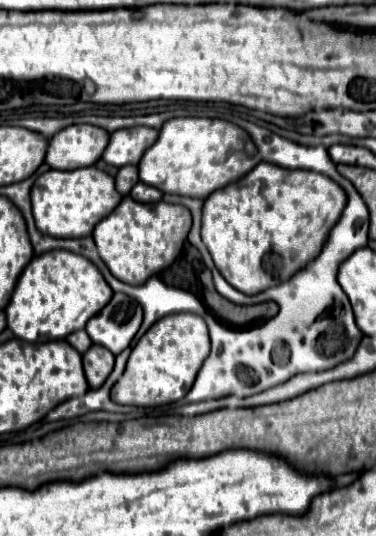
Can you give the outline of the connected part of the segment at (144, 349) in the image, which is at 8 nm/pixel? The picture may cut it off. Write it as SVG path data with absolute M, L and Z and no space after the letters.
M170 314L160 318L132 348L126 370L112 386L118 404L162 406L186 396L194 378L210 354L206 322L196 314Z

